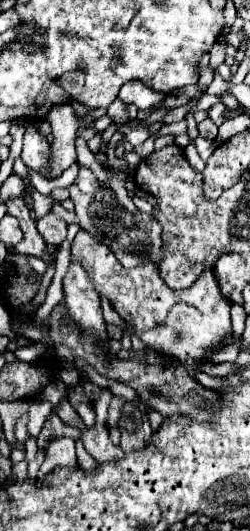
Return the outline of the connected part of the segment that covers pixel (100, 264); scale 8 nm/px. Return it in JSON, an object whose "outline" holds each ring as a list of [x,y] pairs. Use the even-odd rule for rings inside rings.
{"outline":[[[79,230],[71,258],[79,260],[91,282],[99,282],[99,292],[105,294],[119,316],[135,330],[135,334],[145,342],[145,346],[155,348],[183,365],[200,365],[206,362],[207,352],[215,350],[221,338],[231,336],[231,304],[221,296],[219,284],[211,270],[204,271],[189,290],[171,290],[159,276],[155,264],[139,264],[137,268],[125,270],[119,260],[101,244],[93,240],[85,230]]]}

